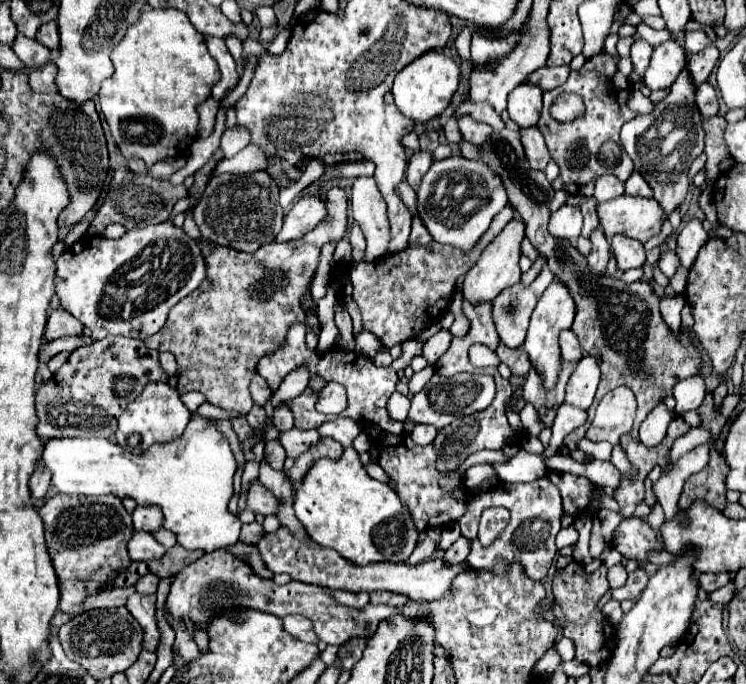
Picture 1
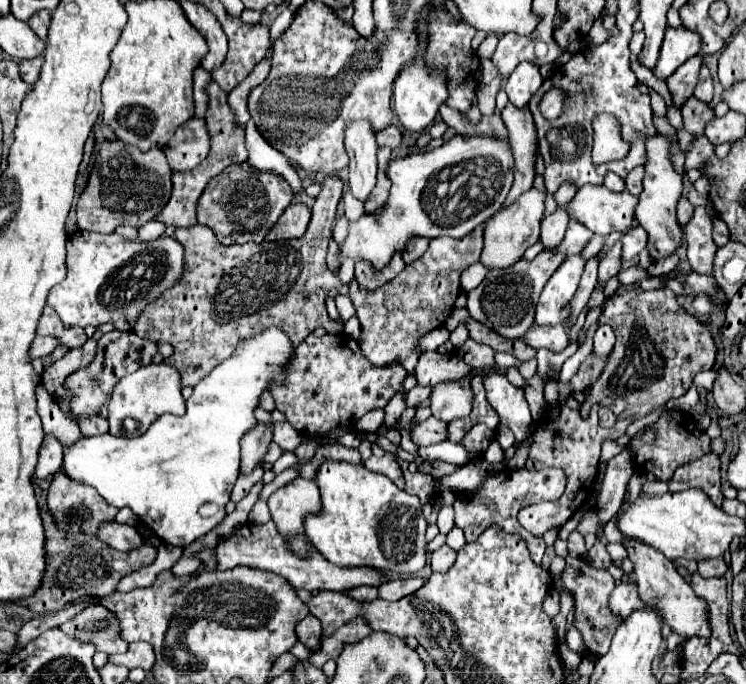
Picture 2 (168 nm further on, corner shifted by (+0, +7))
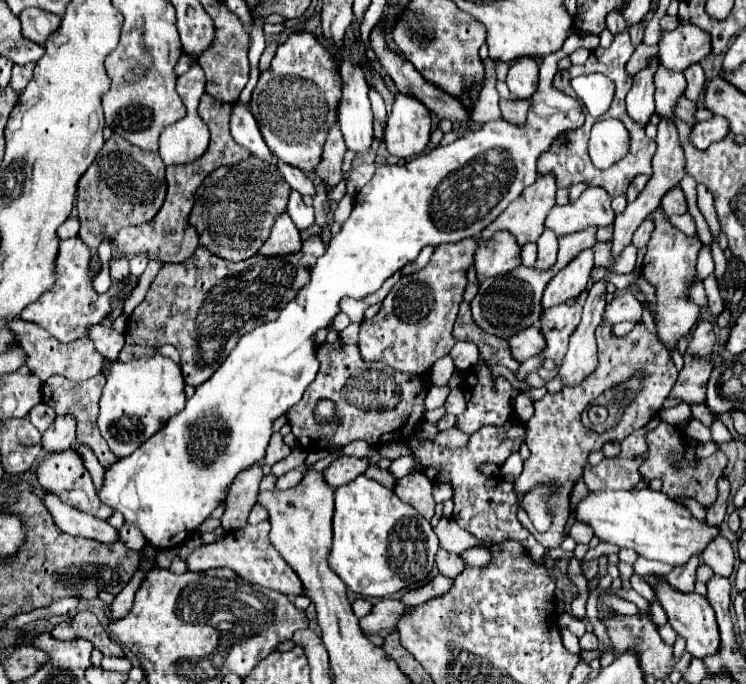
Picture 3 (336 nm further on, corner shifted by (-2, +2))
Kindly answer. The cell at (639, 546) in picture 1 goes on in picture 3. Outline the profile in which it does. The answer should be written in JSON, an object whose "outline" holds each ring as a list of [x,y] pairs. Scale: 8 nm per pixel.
{"outline":[[[659,583],[659,587],[655,589],[657,597],[659,597],[659,603],[663,605],[667,617],[669,617],[669,623],[673,625],[673,629],[685,637],[687,641],[687,651],[697,657],[697,659],[703,659],[707,655],[715,655],[721,647],[721,641],[719,641],[719,629],[717,629],[717,623],[715,623],[715,613],[711,611],[711,605],[707,603],[705,597],[697,595],[697,593],[691,593],[691,595],[679,595],[679,591],[671,591],[671,587],[663,587],[663,583]]]}

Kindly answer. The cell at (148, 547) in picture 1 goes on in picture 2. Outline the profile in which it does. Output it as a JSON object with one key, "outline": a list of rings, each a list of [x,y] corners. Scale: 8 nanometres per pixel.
{"outline":[[[107,522],[105,526],[101,526],[99,540],[119,552],[131,552],[145,544],[145,538],[137,532],[137,528],[119,522]]]}

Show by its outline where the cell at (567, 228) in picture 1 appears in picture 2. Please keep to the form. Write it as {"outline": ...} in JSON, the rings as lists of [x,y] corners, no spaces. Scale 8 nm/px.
{"outline":[[[559,206],[553,214],[545,216],[543,222],[541,222],[541,242],[543,242],[543,246],[555,248],[563,240],[567,224],[569,224],[569,214],[563,206]]]}

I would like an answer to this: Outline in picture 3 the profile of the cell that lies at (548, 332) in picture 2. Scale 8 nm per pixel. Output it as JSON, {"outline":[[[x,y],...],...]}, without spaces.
{"outline":[[[527,327],[517,335],[511,335],[507,343],[511,349],[511,357],[521,363],[523,359],[537,355],[543,349],[543,335],[539,335],[539,327]]]}

